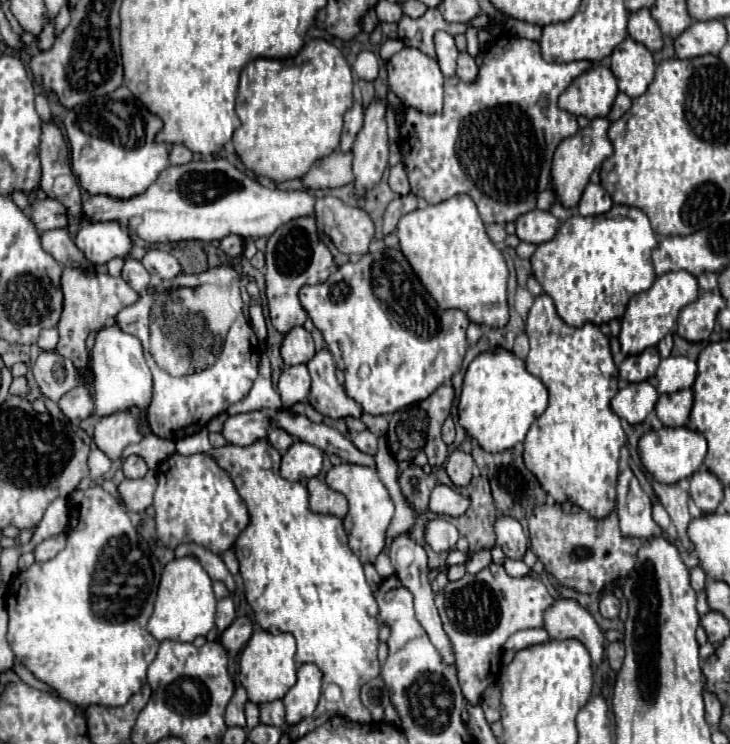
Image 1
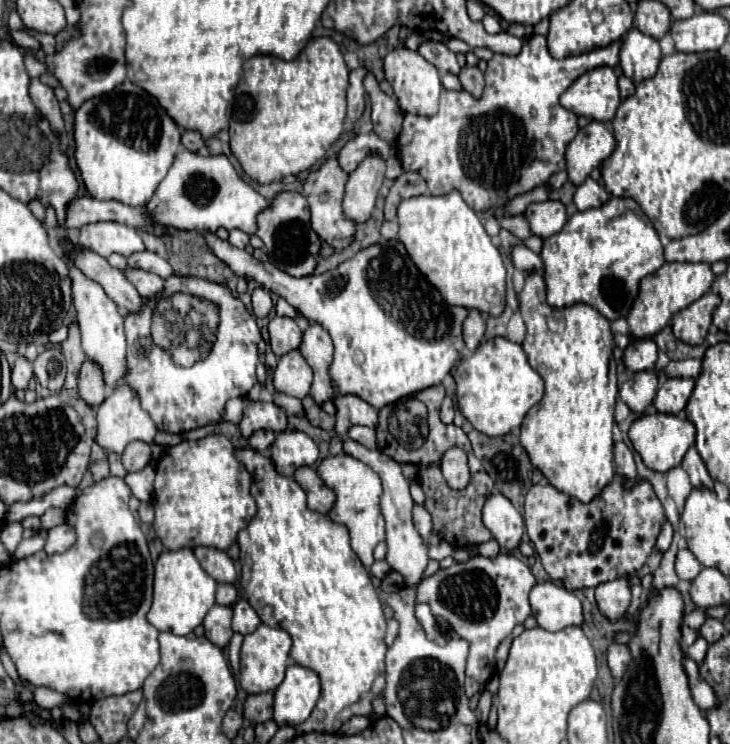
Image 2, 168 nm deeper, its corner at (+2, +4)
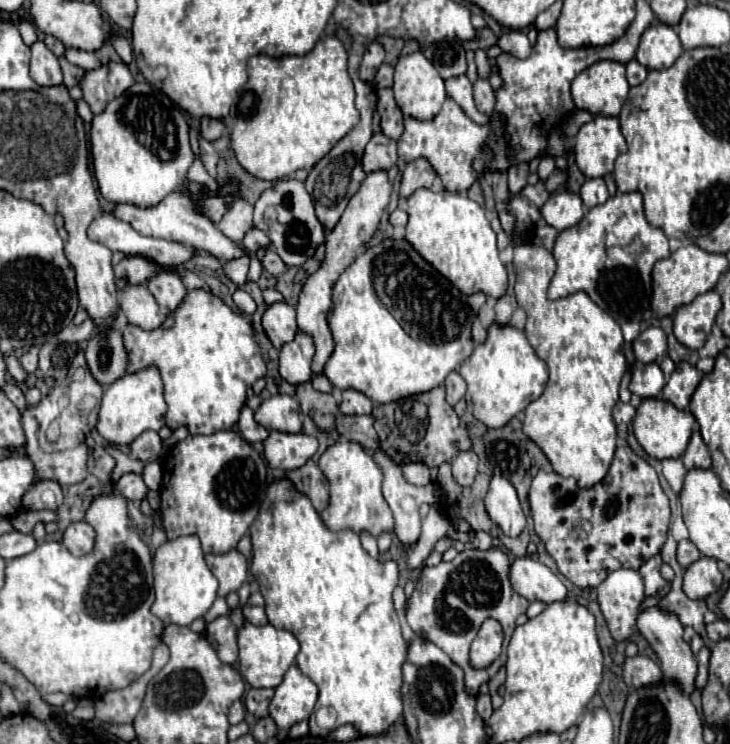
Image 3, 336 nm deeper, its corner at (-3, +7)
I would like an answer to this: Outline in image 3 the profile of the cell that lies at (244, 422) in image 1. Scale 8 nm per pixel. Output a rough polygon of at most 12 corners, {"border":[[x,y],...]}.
{"border":[[290,395],[264,399],[254,419],[268,431],[302,429],[298,401]]}

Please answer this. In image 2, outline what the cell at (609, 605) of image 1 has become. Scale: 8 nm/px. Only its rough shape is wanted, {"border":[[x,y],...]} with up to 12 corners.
{"border":[[619,576],[595,588],[599,612],[617,622],[631,604],[629,580]]}

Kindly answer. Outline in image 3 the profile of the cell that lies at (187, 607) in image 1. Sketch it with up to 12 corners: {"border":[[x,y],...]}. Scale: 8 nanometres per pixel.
{"border":[[196,535],[154,555],[156,601],[164,625],[188,627],[208,613],[218,581]]}

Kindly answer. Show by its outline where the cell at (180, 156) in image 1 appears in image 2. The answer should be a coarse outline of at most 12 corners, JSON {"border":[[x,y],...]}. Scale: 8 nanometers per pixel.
{"border":[[185,130],[181,142],[191,152],[205,144],[199,132]]}

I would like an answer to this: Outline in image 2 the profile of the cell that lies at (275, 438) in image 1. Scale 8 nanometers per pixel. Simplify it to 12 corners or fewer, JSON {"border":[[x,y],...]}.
{"border":[[257,430],[249,436],[249,448],[265,452],[275,432]]}

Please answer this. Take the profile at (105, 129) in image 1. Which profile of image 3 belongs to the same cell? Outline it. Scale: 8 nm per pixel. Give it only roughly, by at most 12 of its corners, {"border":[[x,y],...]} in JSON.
{"border":[[140,81],[90,125],[102,197],[174,193],[194,161],[184,111]]}

